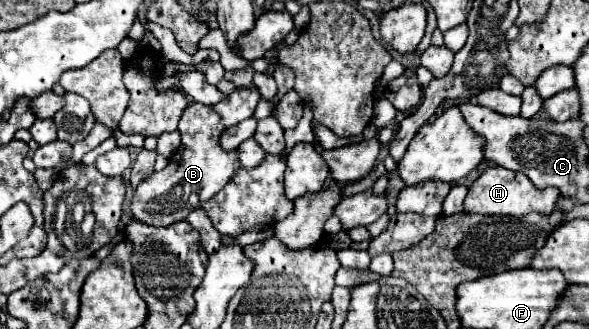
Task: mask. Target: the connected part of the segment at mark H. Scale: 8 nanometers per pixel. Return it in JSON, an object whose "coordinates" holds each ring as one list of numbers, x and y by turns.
{"coordinates":[[487,167,483,175,469,187,469,193,465,199,465,211,481,213,481,215,513,215,513,217,521,217,531,211,551,215,557,199,559,199,559,191,555,187,537,189,527,175,509,171,505,167]]}

